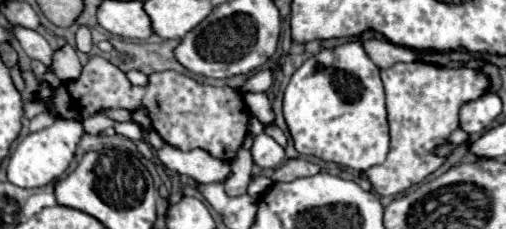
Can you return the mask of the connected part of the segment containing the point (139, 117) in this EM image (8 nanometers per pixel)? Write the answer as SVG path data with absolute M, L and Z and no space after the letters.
M145 108L132 110L132 112L130 112L130 120L132 120L134 124L138 124L138 126L144 127L147 130L151 131L153 129L147 110Z

